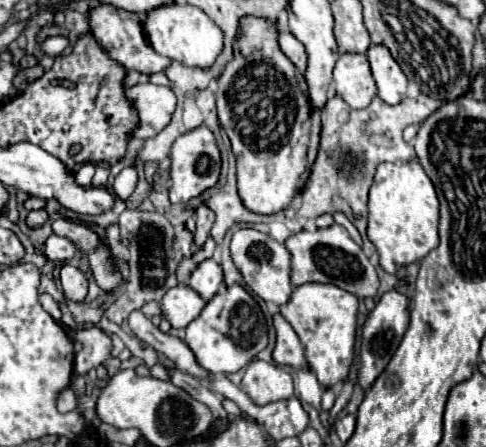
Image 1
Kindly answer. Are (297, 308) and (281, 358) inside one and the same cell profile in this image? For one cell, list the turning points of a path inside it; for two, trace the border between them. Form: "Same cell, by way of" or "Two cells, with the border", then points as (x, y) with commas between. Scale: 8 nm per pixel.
Two cells, with the border (280, 312), (297, 333), (304, 348), (308, 368)

